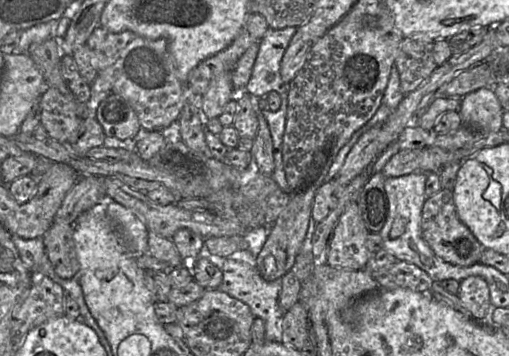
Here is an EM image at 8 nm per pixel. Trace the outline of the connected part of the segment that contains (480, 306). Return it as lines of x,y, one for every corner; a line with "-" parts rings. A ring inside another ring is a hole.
471,275
461,280
457,296
472,319
482,321
486,318
491,301
488,284
482,277

